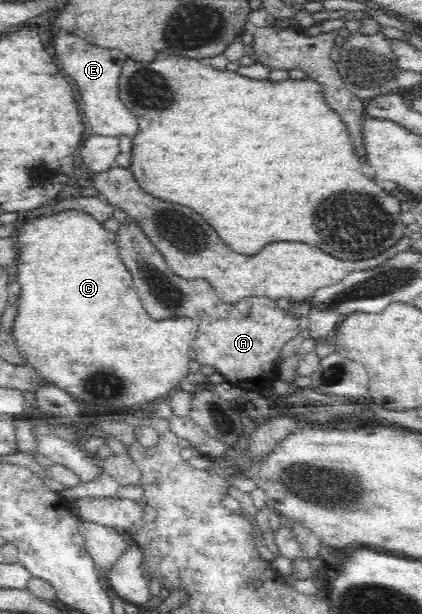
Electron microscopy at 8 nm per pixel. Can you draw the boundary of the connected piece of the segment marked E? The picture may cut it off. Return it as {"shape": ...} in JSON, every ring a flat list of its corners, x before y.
{"shape":[[63,28,54,38,54,50,64,74,74,86,78,86,79,110,86,120,88,132,117,137,124,135,132,139,138,132,138,121,118,96,120,70,128,58,120,50,94,46]]}

